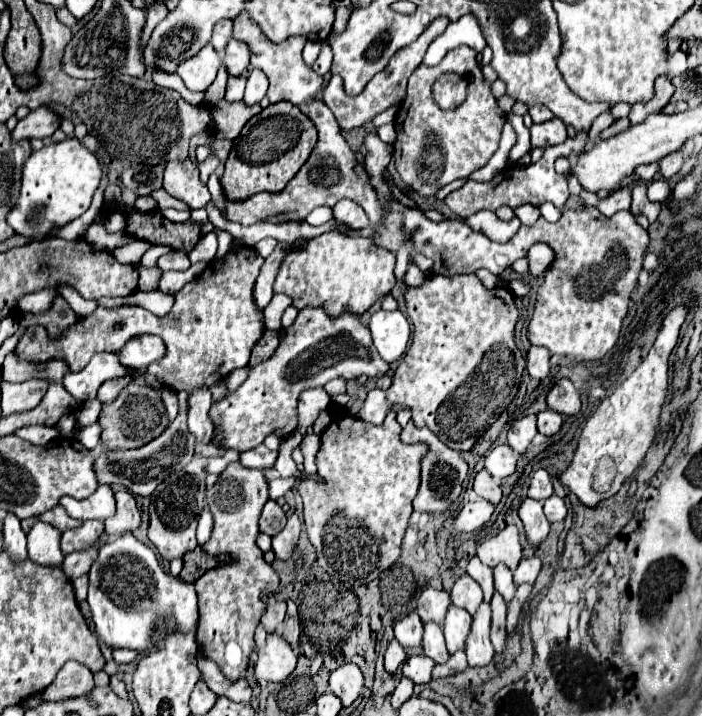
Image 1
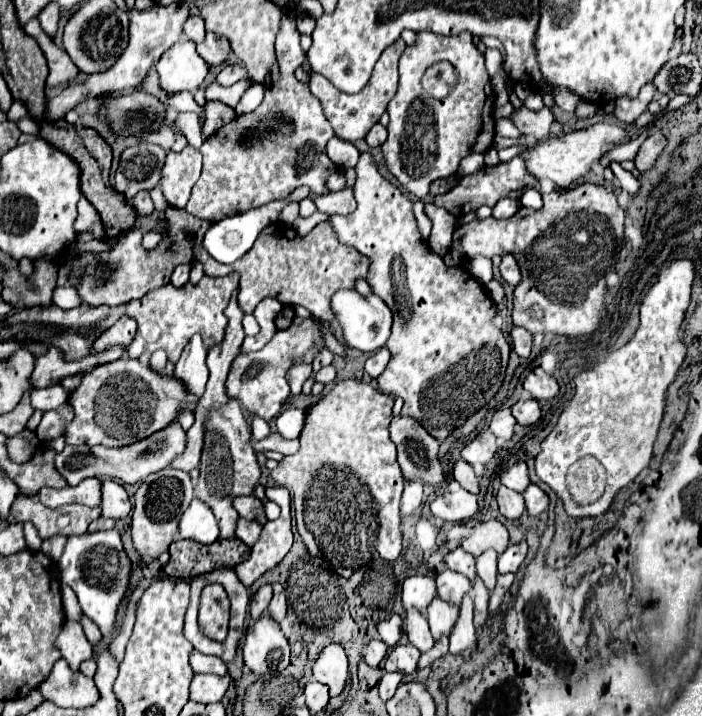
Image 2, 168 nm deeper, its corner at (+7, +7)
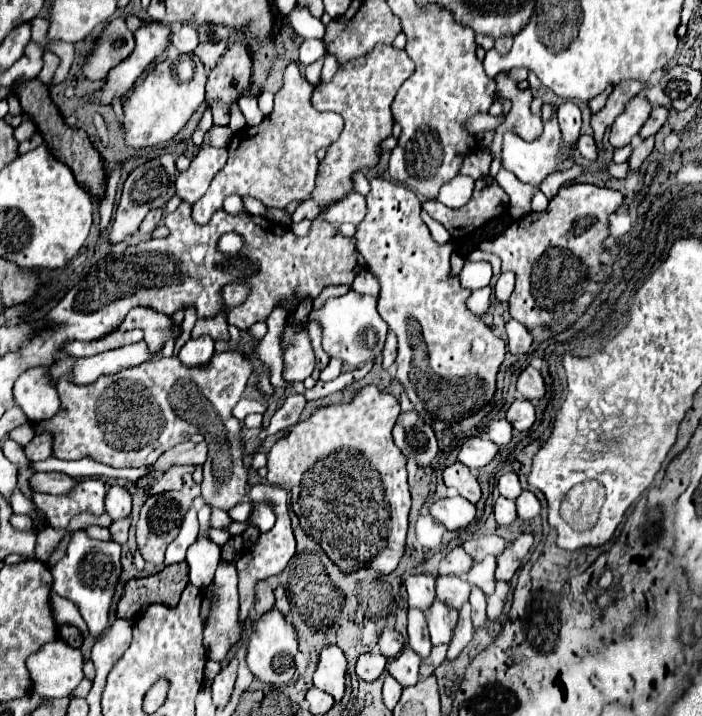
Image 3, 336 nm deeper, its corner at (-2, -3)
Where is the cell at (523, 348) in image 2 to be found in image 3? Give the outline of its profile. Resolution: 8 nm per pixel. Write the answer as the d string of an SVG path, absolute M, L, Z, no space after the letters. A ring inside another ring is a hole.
M509 318L509 320L505 322L505 332L507 332L507 340L509 340L509 342L507 342L509 352L511 352L511 354L517 354L517 356L527 354L527 350L531 348L531 342L533 342L531 334L527 332L527 328L525 328L521 322Z

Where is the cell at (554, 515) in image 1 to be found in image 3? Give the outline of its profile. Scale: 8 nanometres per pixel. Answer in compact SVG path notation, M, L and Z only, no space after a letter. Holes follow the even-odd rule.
M529 490L521 492L519 498L515 500L515 504L517 504L517 518L521 518L521 520L531 520L531 518L539 516L539 512L541 512L539 500Z

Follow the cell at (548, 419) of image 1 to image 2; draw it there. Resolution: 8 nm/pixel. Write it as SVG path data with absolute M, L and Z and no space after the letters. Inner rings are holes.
M528 400L528 402L516 402L512 406L514 418L518 420L518 424L522 426L532 426L542 418L542 408L538 404L538 400Z

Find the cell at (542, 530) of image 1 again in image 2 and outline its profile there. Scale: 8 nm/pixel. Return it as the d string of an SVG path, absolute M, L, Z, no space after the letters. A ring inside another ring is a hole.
M500 486L496 500L498 500L500 512L510 520L518 520L526 512L526 502L524 502L522 494L518 494L506 486Z

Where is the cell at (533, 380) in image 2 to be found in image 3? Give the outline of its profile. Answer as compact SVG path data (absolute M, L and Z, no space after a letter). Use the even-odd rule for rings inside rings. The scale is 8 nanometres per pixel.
M527 366L527 368L519 374L515 388L517 388L517 392L519 392L523 398L527 398L527 400L531 400L531 402L539 402L539 400L543 398L543 394L545 394L543 376L541 376L541 372L535 370L533 366Z

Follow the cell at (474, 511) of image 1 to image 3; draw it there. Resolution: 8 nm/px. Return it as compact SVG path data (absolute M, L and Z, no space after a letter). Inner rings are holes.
M453 496L453 498L443 498L443 500L435 500L429 506L429 514L441 522L447 530L459 530L465 528L473 522L475 518L475 506L467 500L463 500L461 496Z

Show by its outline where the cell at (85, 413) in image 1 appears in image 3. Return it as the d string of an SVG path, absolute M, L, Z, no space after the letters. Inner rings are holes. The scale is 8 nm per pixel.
M39 434L23 450L31 462L39 462L39 460L47 460L51 456L51 444L53 444L51 434Z

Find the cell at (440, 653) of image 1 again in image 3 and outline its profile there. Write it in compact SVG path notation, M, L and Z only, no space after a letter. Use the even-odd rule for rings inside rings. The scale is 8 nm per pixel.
M409 610L407 644L421 658L425 658L425 654L431 652L431 640L427 638L427 622L425 622L425 614L421 610Z

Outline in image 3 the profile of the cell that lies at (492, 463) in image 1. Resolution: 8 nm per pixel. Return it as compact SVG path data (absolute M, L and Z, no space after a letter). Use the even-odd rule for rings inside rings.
M469 436L461 444L457 458L471 470L479 470L485 464L489 464L497 452L499 446L495 446L487 436Z

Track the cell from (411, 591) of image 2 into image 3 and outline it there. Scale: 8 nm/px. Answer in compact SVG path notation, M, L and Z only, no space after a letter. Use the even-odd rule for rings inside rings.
M415 574L405 578L409 608L419 608L427 612L427 606L435 600L435 578L431 574Z

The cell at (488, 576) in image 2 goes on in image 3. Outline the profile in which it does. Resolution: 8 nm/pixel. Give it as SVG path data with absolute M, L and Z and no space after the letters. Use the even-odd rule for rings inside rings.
M487 556L481 562L475 562L465 578L469 584L481 588L489 596L495 590L495 558Z

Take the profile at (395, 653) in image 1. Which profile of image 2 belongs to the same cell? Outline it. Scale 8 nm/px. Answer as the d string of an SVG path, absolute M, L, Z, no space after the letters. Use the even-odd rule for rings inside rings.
M372 640L372 642L366 646L366 650L364 650L364 660L366 660L372 668L376 668L376 666L384 660L386 652L388 652L388 646L386 646L382 640Z

